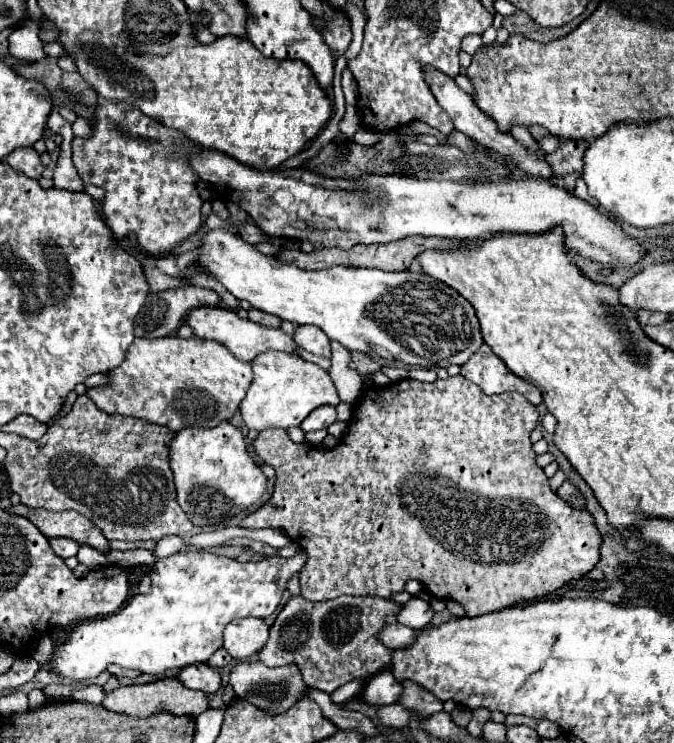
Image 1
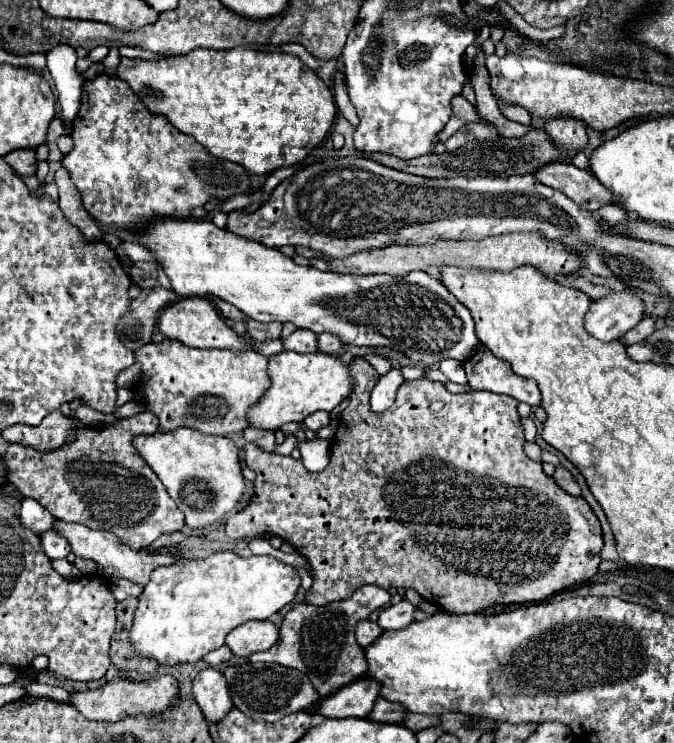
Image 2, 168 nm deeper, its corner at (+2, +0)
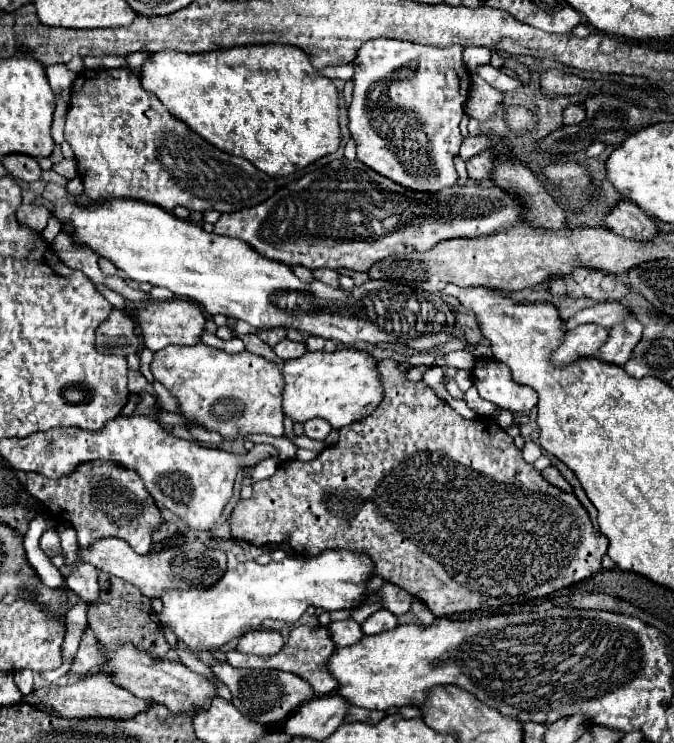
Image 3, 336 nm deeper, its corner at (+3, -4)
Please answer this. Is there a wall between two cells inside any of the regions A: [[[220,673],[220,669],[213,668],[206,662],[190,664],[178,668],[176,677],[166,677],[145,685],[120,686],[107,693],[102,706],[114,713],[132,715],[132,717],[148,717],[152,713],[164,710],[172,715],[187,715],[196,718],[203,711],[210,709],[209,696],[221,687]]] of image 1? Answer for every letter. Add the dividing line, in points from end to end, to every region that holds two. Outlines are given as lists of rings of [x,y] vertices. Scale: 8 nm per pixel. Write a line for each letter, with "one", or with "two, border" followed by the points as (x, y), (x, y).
A: two, border (176, 677), (189, 688), (202, 690), (208, 696)

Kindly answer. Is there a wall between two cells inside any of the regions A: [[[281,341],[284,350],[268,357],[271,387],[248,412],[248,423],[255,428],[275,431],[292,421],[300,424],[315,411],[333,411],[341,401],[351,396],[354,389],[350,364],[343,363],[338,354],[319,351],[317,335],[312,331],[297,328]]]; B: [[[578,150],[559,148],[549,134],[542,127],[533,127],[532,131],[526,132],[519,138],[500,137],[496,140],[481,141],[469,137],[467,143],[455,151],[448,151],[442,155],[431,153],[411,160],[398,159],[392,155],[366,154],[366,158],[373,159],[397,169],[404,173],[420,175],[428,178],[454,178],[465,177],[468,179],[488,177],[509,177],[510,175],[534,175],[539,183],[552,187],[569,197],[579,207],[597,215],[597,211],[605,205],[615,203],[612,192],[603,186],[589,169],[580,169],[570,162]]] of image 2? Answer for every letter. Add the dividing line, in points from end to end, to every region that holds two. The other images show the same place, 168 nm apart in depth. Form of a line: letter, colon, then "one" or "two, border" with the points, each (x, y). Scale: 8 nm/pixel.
A: two, border (284, 350), (302, 353), (317, 350)
B: two, border (569, 162), (555, 161), (544, 163), (534, 174)

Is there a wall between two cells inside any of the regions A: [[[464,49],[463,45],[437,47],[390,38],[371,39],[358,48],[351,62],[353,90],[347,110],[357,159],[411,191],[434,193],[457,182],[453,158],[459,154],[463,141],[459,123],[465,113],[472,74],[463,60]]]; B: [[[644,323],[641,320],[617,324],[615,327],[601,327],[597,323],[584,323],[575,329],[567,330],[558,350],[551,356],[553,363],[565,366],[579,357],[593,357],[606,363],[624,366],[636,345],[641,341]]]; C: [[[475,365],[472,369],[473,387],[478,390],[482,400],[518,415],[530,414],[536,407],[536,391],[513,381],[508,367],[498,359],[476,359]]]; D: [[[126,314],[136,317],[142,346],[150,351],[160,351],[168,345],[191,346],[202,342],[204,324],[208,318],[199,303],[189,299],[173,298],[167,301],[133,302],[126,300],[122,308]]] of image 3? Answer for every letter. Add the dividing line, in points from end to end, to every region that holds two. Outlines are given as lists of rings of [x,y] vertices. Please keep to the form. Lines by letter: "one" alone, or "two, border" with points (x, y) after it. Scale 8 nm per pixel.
A: one
B: two, border (609, 328), (608, 337), (596, 352), (597, 355)
C: one
D: one

